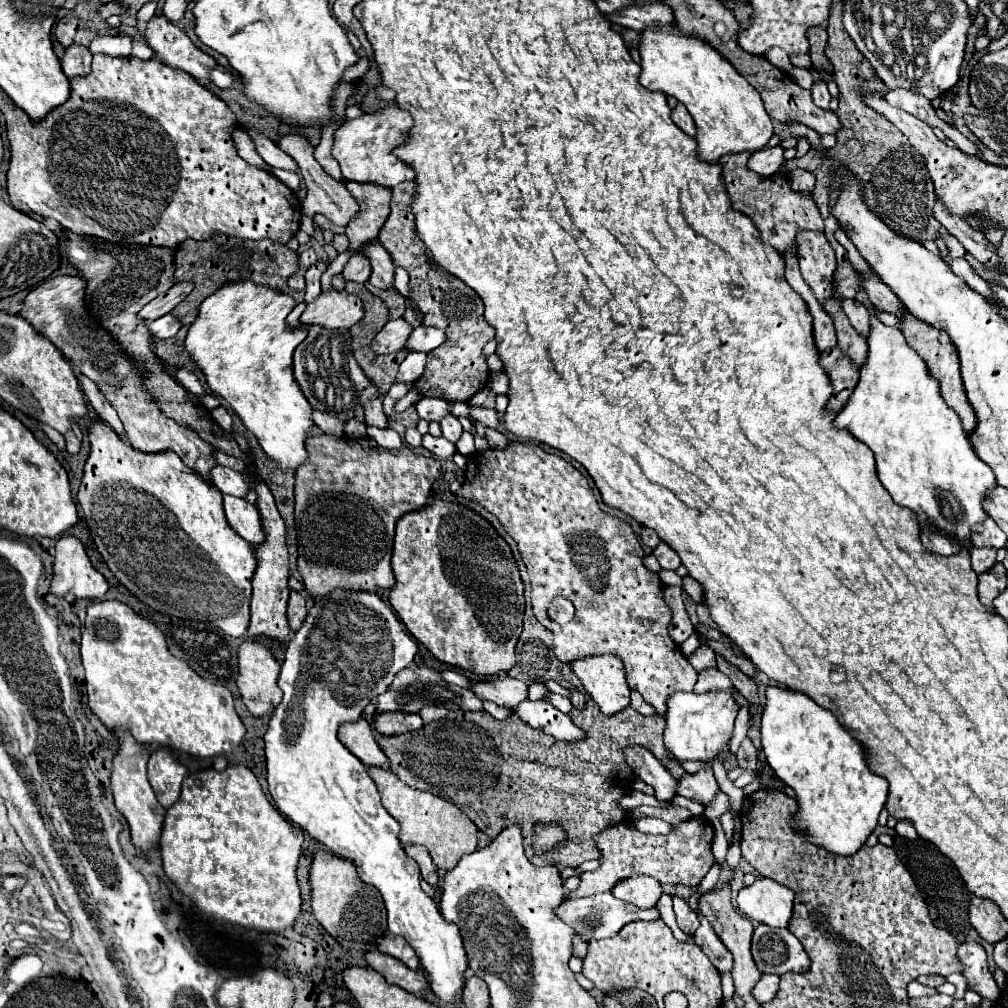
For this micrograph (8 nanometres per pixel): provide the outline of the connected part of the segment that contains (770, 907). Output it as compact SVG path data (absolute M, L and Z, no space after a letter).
M761 877L751 887L739 891L737 905L751 921L771 927L787 927L793 913L793 893L785 885Z

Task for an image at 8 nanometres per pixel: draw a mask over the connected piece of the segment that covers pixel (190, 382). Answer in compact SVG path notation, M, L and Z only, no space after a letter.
M179 369L179 371L177 371L177 381L179 381L187 391L195 393L197 397L205 395L205 389L203 389L203 385L199 383L199 379L197 379L195 373L191 373L191 371L187 371L187 369Z

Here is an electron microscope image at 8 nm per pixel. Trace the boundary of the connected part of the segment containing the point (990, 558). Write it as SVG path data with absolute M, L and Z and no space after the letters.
M971 547L971 567L977 573L985 573L987 569L991 569L995 565L995 555L997 555L997 549Z

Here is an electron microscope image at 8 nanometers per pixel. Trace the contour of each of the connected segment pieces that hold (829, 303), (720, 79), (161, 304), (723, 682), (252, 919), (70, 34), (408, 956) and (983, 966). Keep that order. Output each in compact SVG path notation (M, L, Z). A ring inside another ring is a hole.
M829 297L823 303L823 309L833 319L833 325L835 325L835 331L837 331L837 345L839 345L839 349L845 355L851 357L855 367L861 367L865 357L867 357L867 341L865 341L865 337L859 335L849 325L849 319L845 317L845 313L841 311L841 305L833 297Z
M643 29L639 39L641 75L639 83L649 91L661 91L675 97L687 107L697 127L699 157L717 163L725 153L757 151L773 137L773 123L767 115L759 93L741 77L729 61L699 37L675 29Z
M175 283L167 293L161 293L159 297L155 297L151 303L147 303L141 311L139 311L139 317L145 321L145 323L151 323L167 313L171 313L189 293L191 293L193 285L191 283Z
M715 667L711 669L705 669L699 673L699 679L695 683L695 693L705 693L705 691L729 691L733 693L733 685L729 681L727 675L723 675L721 671L717 671Z
M231 765L225 771L197 771L185 777L181 797L167 809L161 855L167 877L179 891L191 897L199 909L219 921L235 923L257 931L283 931L293 925L301 913L301 893L297 885L297 863L303 837L297 837L293 825L265 797L257 777L245 765Z
M69 13L69 15L65 15L63 19L57 21L57 25L53 29L53 35L63 47L69 47L73 43L75 31L77 31L77 17L73 13Z
M399 935L383 937L383 941L379 943L379 951L403 961L409 969L419 969L419 959L415 955L415 949L411 949L411 945L407 945L407 941Z
M967 941L957 949L957 957L963 963L961 975L967 979L967 987L977 991L983 999L997 999L999 987L987 967L985 949L973 941Z

